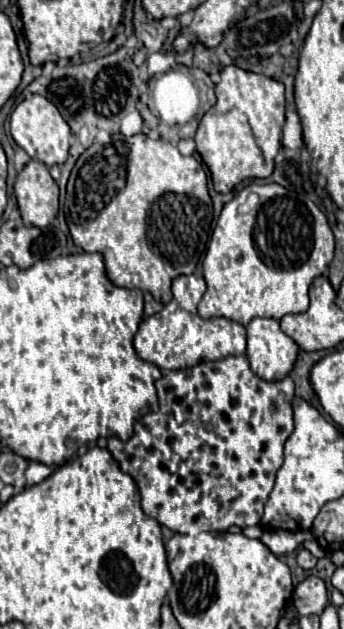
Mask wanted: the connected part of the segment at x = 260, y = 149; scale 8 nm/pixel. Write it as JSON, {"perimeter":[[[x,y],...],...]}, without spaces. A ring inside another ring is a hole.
{"perimeter":[[[225,66],[221,70],[221,82],[215,86],[217,104],[205,112],[195,134],[197,152],[211,172],[215,192],[225,194],[247,178],[271,176],[285,124],[283,92],[283,84],[265,74],[247,72],[237,66]]]}

